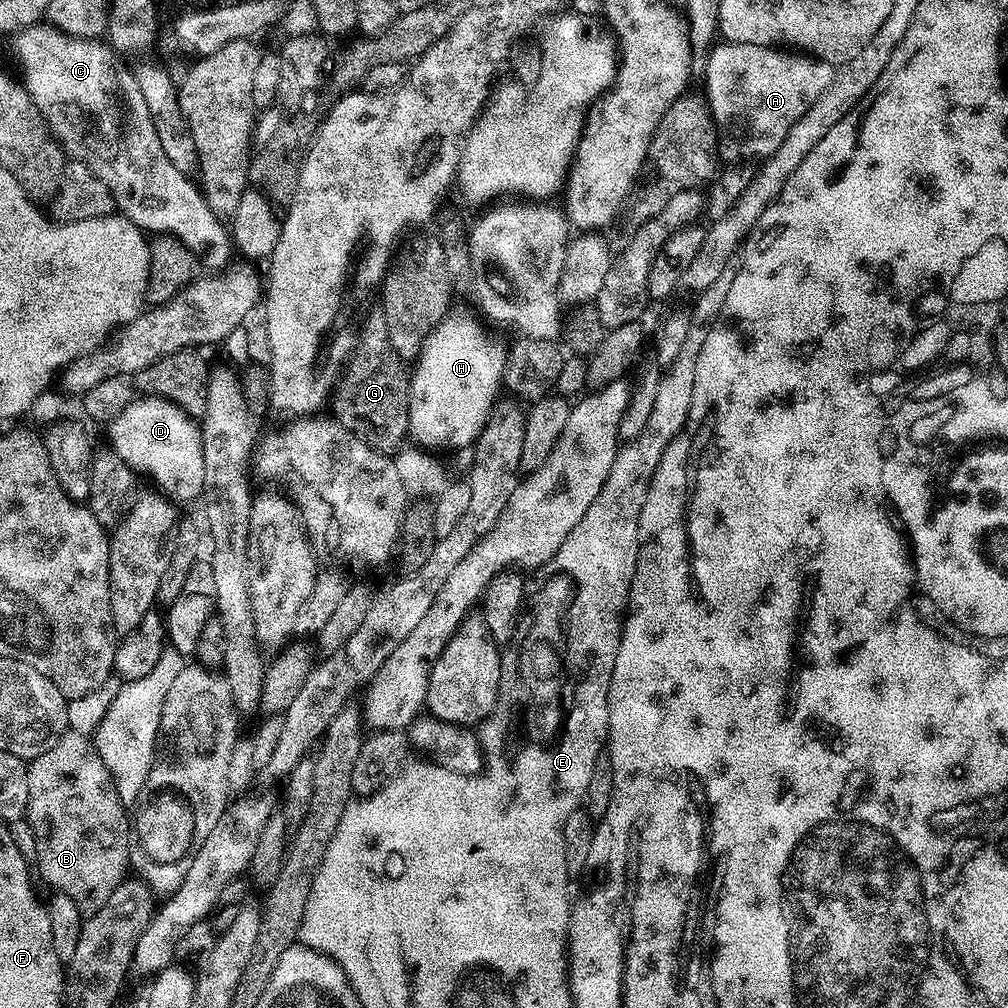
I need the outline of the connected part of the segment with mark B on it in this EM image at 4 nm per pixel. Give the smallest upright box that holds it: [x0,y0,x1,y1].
[26,730,130,913]

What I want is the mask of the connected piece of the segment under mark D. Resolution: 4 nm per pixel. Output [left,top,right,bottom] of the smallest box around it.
[110,398,205,501]

